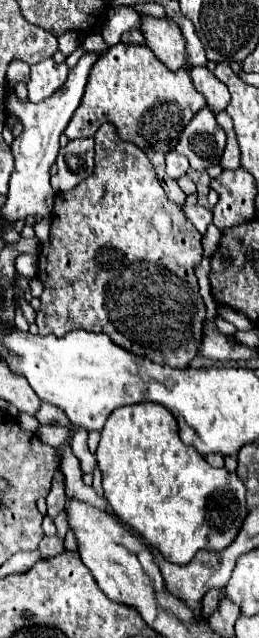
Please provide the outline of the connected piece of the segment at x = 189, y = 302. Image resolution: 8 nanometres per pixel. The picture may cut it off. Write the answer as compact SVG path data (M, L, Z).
M102 124L98 128L98 132L94 134L94 140L96 140L96 168L94 168L92 176L82 180L74 190L70 190L66 194L58 194L54 198L54 208L52 208L52 216L50 216L50 220L52 220L50 238L40 244L38 274L40 274L40 282L44 284L44 292L42 292L42 308L36 316L38 332L42 332L44 336L46 334L64 336L78 328L88 330L88 332L104 332L110 336L112 342L116 342L118 346L122 346L124 350L128 350L136 356L146 356L158 364L168 364L174 368L186 368L190 364L190 360L196 356L196 352L200 350L202 324L206 318L206 306L204 306L202 296L198 294L198 280L194 276L194 266L202 258L202 244L200 244L202 236L192 226L192 222L186 218L182 206L178 206L166 198L166 192L162 190L162 186L154 174L154 168L150 166L150 160L138 146L134 146L132 142L122 142L112 124Z

